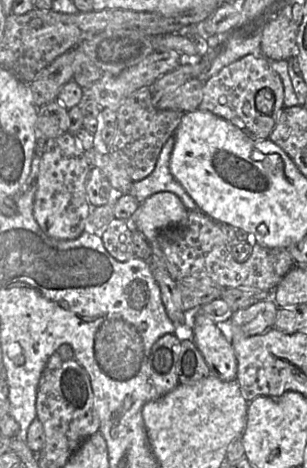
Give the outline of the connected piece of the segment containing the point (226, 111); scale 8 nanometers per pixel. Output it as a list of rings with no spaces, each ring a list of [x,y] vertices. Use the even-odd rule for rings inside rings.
[[[249,54],[224,67],[204,84],[203,99],[198,109],[229,121],[253,140],[269,139],[284,109],[283,83],[267,58]],[[263,88],[270,89],[275,96],[274,109],[270,115],[262,114],[256,109],[255,96]]]

